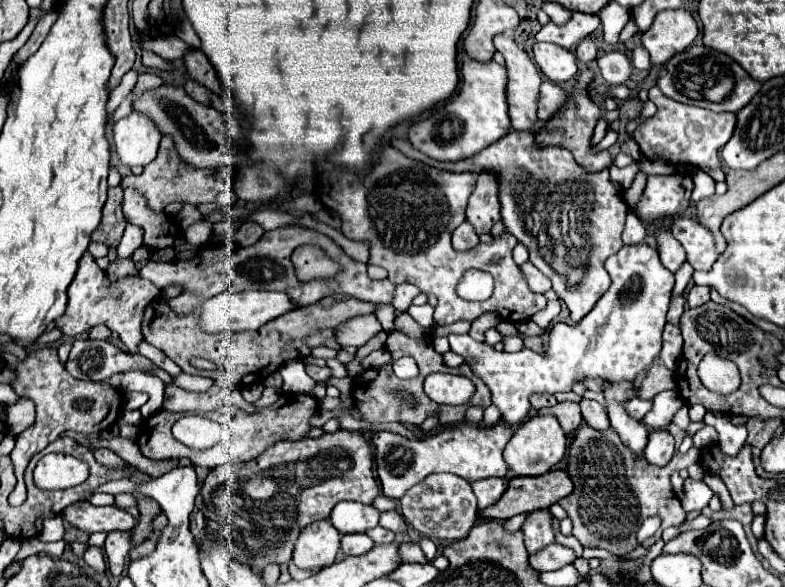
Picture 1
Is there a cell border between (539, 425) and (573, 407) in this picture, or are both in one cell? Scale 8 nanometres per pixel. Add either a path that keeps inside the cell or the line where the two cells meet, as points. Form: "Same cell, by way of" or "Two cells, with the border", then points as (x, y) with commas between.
Two cells, with the border (539, 415), (556, 416), (558, 422), (560, 423), (560, 426), (562, 427), (567, 436)

